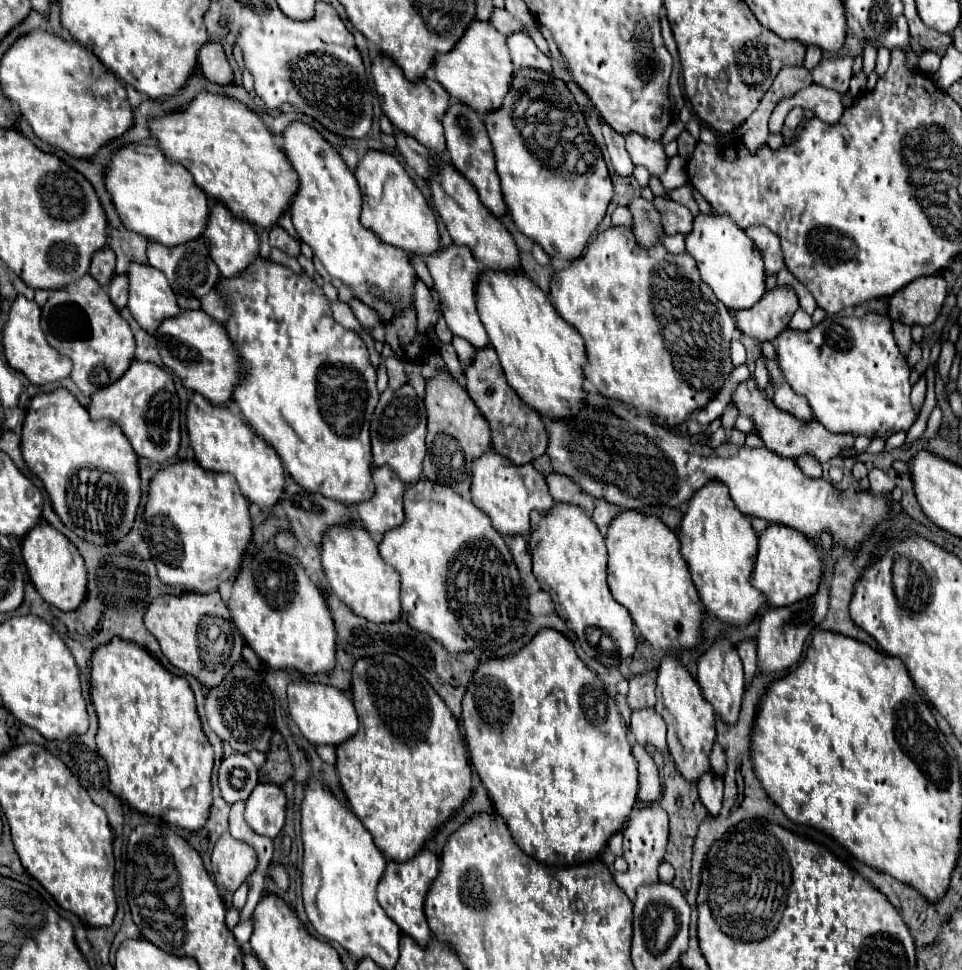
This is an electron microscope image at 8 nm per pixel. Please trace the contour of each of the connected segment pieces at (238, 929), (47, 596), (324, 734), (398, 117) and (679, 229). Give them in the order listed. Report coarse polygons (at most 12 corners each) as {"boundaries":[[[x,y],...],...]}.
{"boundaries":[[[238,923],[234,927],[234,937],[238,945],[250,939],[252,923]],[[40,521],[22,555],[44,601],[72,611],[86,595],[82,555]],[[292,679],[288,709],[314,745],[358,731],[346,691]],[[388,55],[370,71],[392,125],[430,151],[446,145],[448,93],[408,81]],[[654,197],[668,235],[692,231],[692,213],[670,197]]]}

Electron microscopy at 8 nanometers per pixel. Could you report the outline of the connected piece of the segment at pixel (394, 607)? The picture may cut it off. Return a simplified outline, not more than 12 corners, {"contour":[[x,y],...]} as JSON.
{"contour":[[332,527],[322,567],[370,621],[400,617],[400,575],[362,527]]}

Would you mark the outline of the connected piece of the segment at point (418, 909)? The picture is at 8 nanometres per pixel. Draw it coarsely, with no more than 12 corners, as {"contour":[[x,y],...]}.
{"contour":[[422,847],[388,861],[378,883],[382,909],[416,943],[432,935],[424,895],[438,857]]}

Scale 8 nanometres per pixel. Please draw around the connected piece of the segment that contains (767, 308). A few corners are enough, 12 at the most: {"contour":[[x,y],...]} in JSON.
{"contour":[[774,287],[736,325],[758,341],[790,325],[798,297]]}

